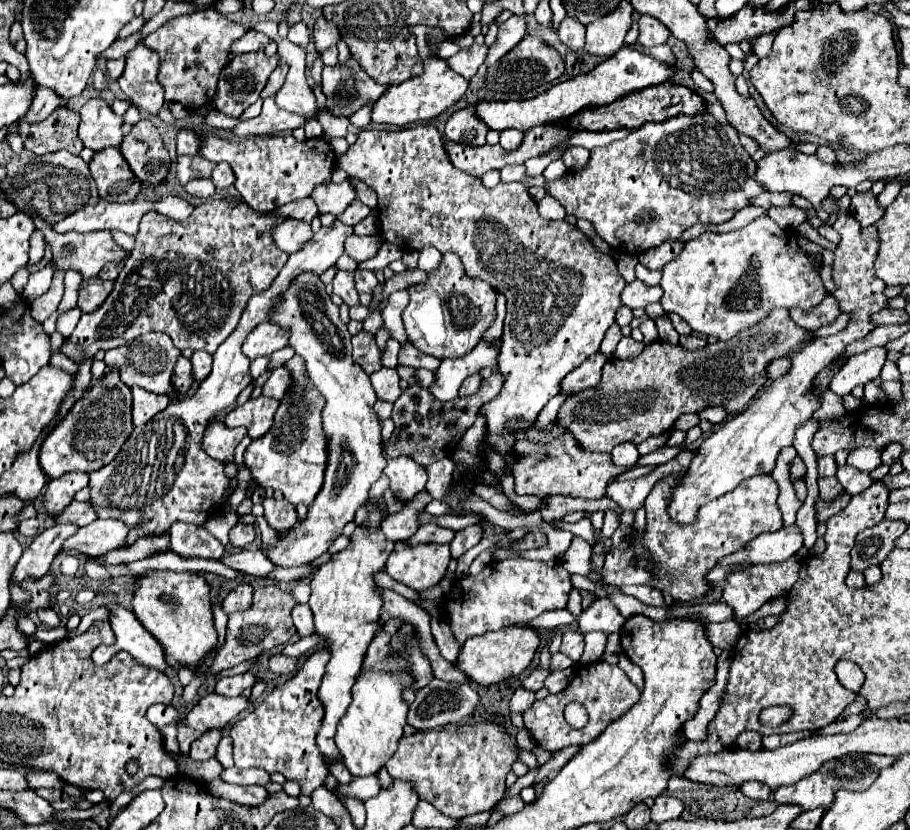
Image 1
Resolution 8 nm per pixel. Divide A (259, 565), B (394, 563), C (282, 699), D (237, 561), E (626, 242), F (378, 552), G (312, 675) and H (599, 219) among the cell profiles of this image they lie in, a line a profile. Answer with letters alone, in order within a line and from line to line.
A D
B
C G
E H
F

